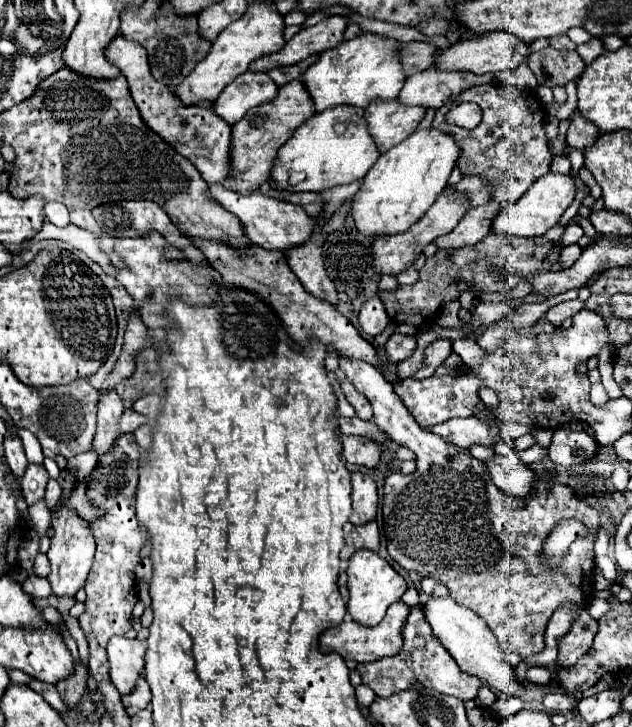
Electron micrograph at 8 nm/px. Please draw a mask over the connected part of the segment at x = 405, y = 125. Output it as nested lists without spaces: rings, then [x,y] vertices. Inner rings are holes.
[[[376,100],[366,108],[366,122],[368,132],[376,142],[378,152],[388,152],[392,146],[400,144],[418,128],[420,120],[424,118],[426,108],[418,106],[402,106],[398,100],[382,102]]]

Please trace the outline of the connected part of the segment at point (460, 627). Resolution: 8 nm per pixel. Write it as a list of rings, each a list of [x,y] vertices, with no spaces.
[[[432,596],[432,600],[428,604],[424,604],[424,612],[426,612],[426,620],[432,626],[434,634],[442,640],[442,644],[452,654],[452,658],[456,660],[456,664],[460,666],[462,672],[480,678],[482,682],[500,690],[504,696],[520,696],[520,682],[516,678],[516,672],[506,662],[502,650],[498,648],[496,636],[490,632],[490,628],[484,624],[484,620],[480,616],[476,616],[468,608],[456,604],[448,596],[444,596],[444,598]]]

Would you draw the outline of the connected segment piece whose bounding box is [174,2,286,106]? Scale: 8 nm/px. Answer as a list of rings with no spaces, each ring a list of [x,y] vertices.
[[[254,2],[248,6],[246,14],[232,22],[212,44],[210,48],[210,54],[206,56],[206,60],[202,60],[194,72],[190,72],[190,76],[186,76],[186,80],[174,90],[174,96],[180,100],[182,106],[194,106],[198,102],[214,102],[220,92],[236,80],[236,76],[244,74],[248,64],[262,58],[262,56],[268,56],[268,54],[274,54],[278,52],[282,46],[284,46],[284,36],[282,36],[282,30],[284,30],[284,22],[282,22],[282,16],[276,12],[274,4],[268,4],[268,2]]]

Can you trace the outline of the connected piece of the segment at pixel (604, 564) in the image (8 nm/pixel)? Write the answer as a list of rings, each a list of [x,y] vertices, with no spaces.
[[[610,556],[600,558],[600,560],[598,560],[598,566],[600,566],[600,570],[602,570],[602,574],[604,574],[604,578],[606,578],[608,582],[614,582],[614,580],[616,580],[616,562],[614,562]]]

